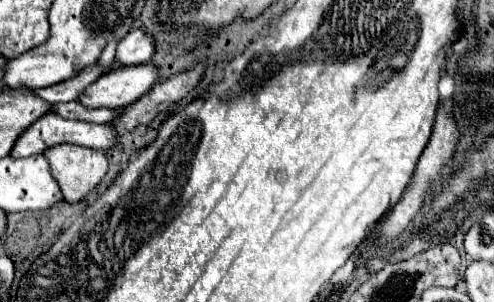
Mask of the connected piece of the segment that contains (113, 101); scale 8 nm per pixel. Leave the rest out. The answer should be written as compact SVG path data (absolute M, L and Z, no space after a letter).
M149 63L135 67L119 67L103 73L79 95L79 103L91 109L119 109L143 97L157 79L157 69Z

